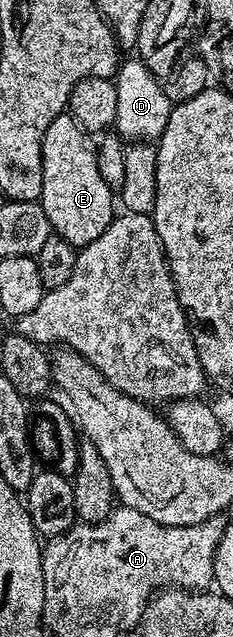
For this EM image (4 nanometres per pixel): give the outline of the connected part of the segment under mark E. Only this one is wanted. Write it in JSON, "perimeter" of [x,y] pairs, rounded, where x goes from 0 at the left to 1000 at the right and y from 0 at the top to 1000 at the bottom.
{"perimeter":[[[275,177],[240,184],[227,196],[193,203],[185,217],[185,283],[176,284],[176,309],[163,312],[189,325],[193,339],[206,342],[223,364],[253,369],[279,378],[296,378],[326,391],[382,385],[451,366],[481,344],[502,336],[494,319],[476,314],[485,297],[433,284],[433,270],[416,265],[416,246],[408,245],[408,224],[378,207],[352,206],[300,179]]]}

